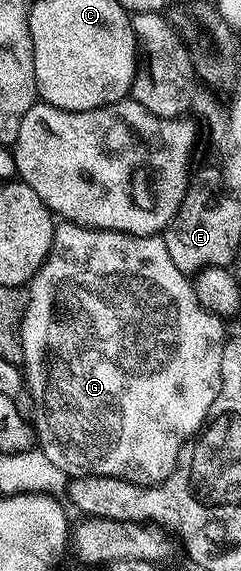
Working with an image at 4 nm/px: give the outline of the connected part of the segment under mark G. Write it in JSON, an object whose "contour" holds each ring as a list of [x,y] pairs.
{"contour":[[[60,222],[55,229],[53,245],[41,269],[31,278],[29,298],[21,327],[23,341],[22,374],[25,387],[31,391],[35,402],[33,426],[37,436],[37,447],[46,457],[64,471],[68,477],[76,475],[104,475],[117,477],[142,487],[159,483],[177,465],[179,450],[198,435],[207,421],[213,401],[221,389],[221,353],[225,342],[224,320],[209,313],[197,301],[194,282],[173,265],[169,249],[165,249],[162,234],[126,235],[120,231],[97,231],[94,227],[78,227],[75,223]]]}

